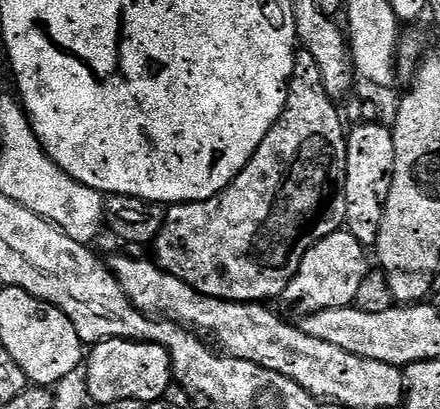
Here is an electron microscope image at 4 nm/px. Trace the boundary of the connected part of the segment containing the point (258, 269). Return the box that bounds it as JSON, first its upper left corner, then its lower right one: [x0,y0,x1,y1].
[152,50,347,304]

